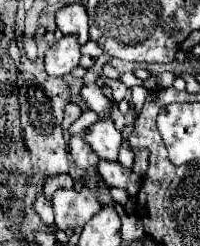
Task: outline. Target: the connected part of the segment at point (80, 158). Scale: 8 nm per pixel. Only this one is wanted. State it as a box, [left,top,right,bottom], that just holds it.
[70,131,100,171]

